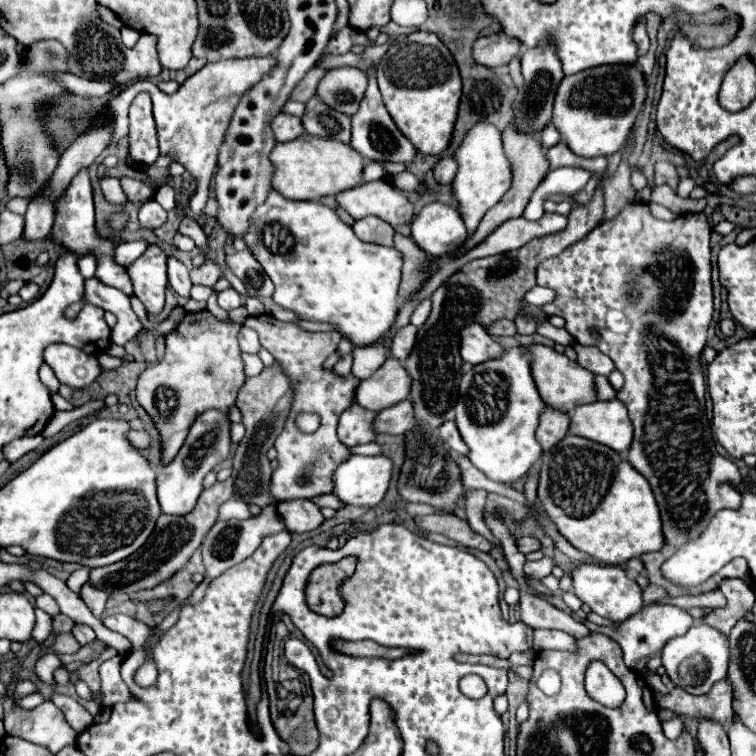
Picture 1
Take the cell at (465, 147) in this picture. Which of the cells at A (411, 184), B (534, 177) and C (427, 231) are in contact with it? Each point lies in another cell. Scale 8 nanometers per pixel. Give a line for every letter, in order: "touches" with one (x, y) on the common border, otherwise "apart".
A: apart
B: touches (507, 189)
C: touches (463, 220)

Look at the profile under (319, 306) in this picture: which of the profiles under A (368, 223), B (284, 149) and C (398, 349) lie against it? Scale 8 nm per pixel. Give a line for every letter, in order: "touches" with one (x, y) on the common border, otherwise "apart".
A: touches (368, 242)
B: touches (294, 199)
C: touches (390, 348)

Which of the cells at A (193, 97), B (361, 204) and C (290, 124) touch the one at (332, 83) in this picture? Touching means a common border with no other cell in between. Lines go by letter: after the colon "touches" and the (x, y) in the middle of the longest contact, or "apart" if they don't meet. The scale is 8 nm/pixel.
A: apart
B: apart
C: apart

